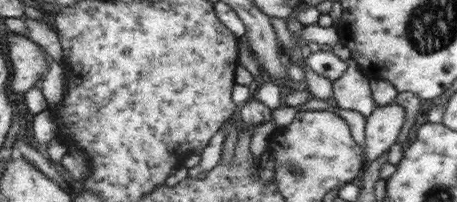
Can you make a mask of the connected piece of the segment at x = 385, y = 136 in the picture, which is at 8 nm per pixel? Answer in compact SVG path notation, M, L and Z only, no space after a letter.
M397 103L375 107L365 118L363 154L365 162L376 160L396 142L398 130L404 124L404 108Z

